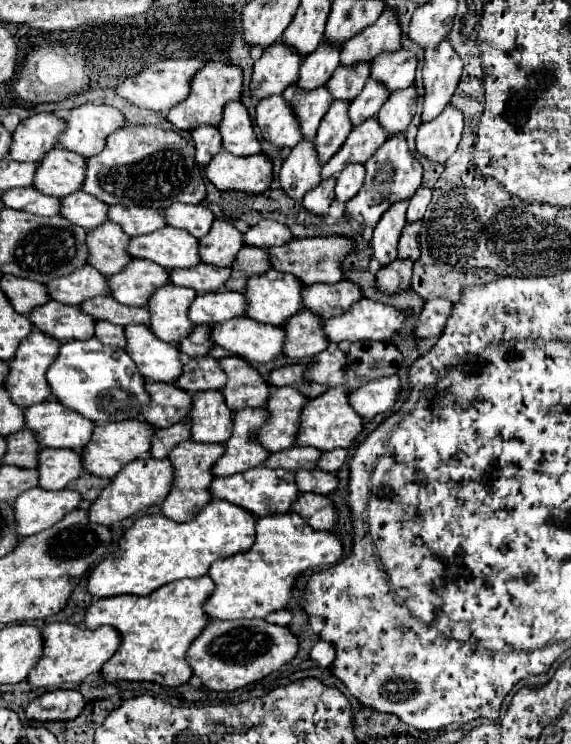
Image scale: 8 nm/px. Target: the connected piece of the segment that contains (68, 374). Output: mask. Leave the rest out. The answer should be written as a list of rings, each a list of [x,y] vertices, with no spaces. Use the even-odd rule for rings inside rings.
[[[96,336],[88,340],[72,340],[60,346],[56,360],[46,372],[52,396],[68,410],[92,422],[114,422],[138,418],[142,404],[148,402],[144,380],[136,372],[136,364],[122,348],[104,346]]]

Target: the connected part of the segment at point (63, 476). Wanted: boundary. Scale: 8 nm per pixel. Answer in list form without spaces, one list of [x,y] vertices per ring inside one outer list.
[[[42,448],[38,452],[38,488],[42,490],[62,490],[82,470],[80,454],[74,450]]]

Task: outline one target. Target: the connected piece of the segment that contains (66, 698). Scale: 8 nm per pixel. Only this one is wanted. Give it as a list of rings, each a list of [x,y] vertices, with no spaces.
[[[52,690],[36,700],[32,700],[26,708],[26,718],[36,722],[48,720],[74,720],[84,710],[86,702],[76,690]]]

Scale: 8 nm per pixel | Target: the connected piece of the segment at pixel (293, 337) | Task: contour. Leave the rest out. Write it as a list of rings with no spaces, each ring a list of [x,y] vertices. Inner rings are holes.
[[[310,310],[298,312],[288,320],[288,324],[282,324],[288,340],[284,340],[284,356],[286,358],[306,358],[316,356],[328,346],[328,340],[324,336],[322,318],[312,314]]]

